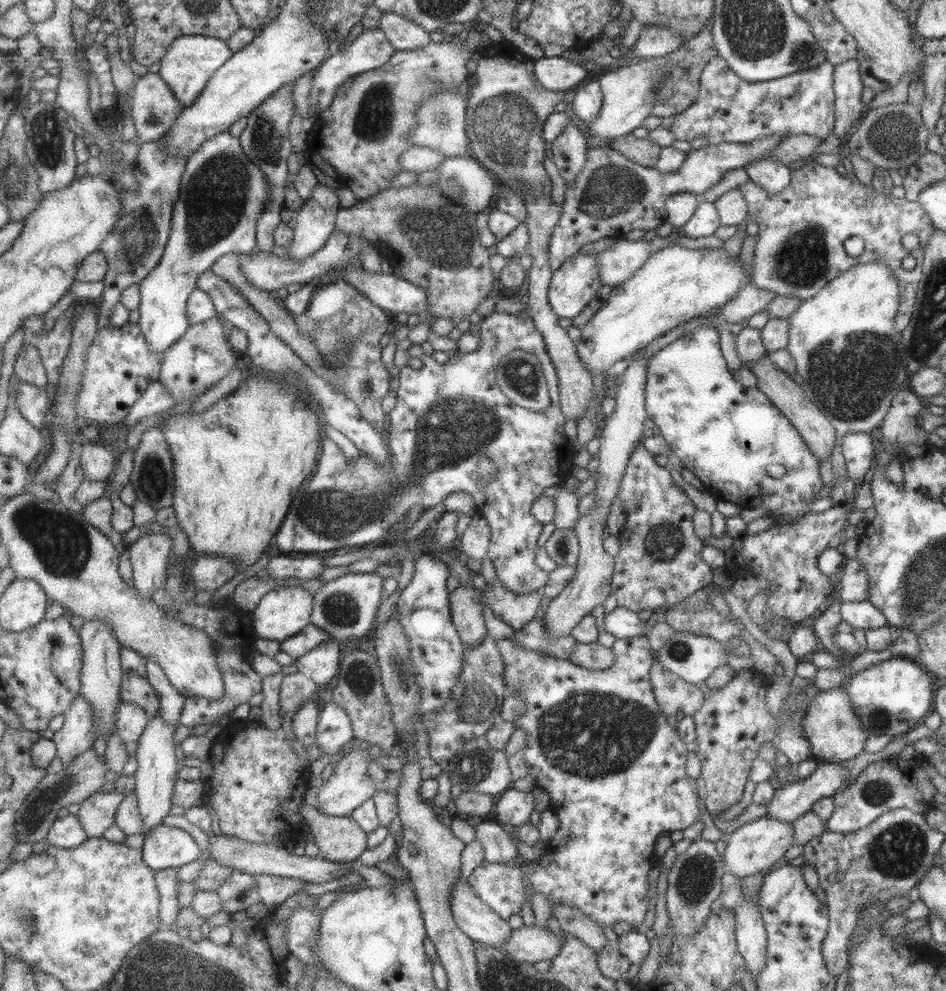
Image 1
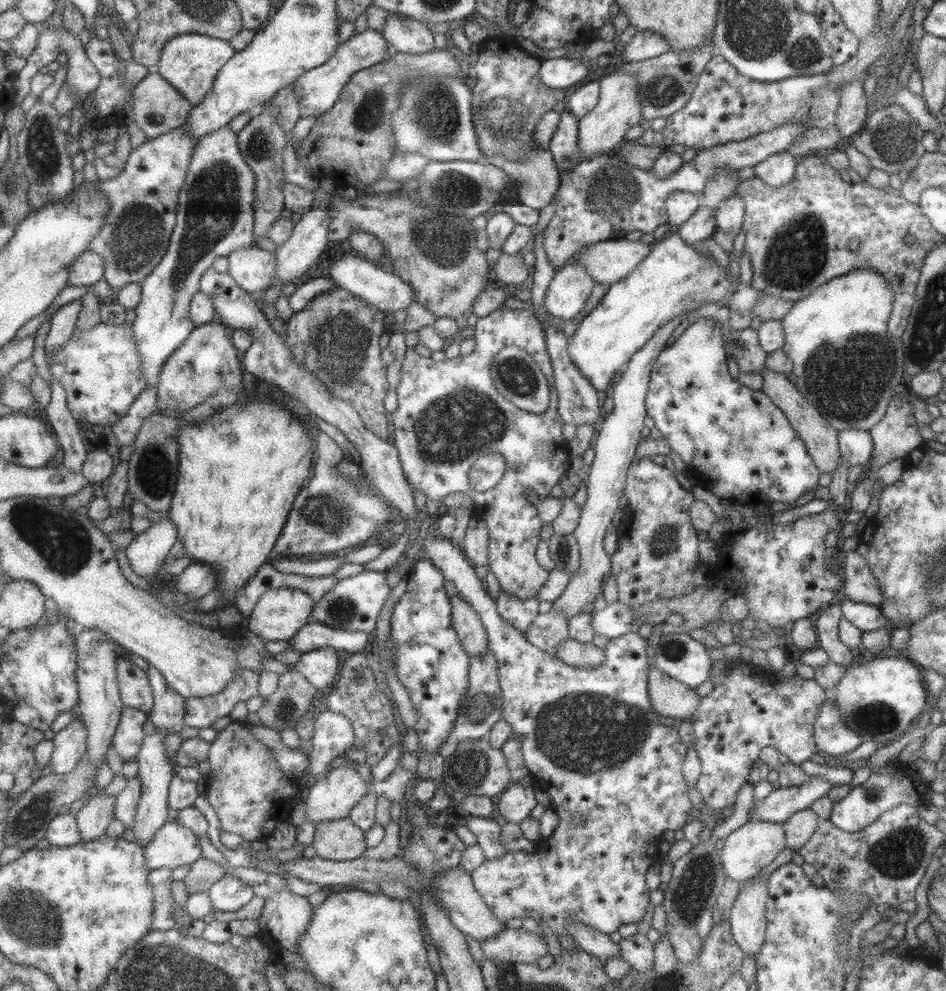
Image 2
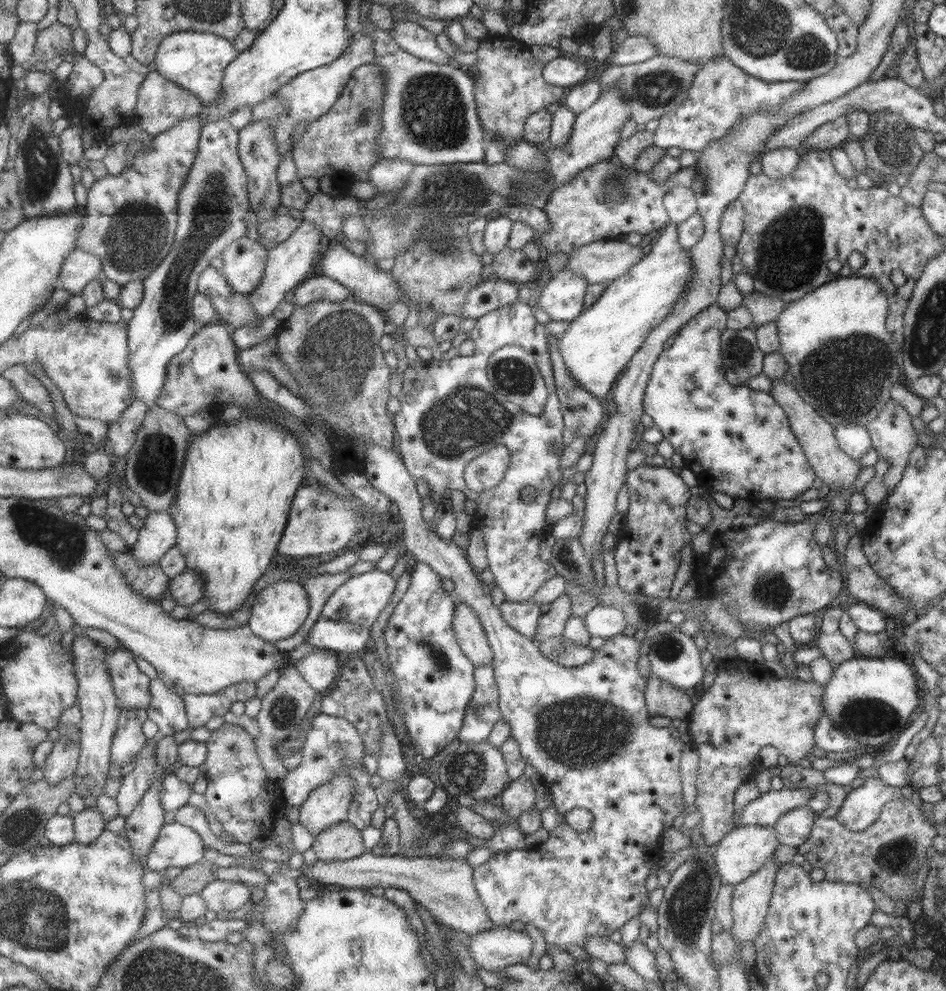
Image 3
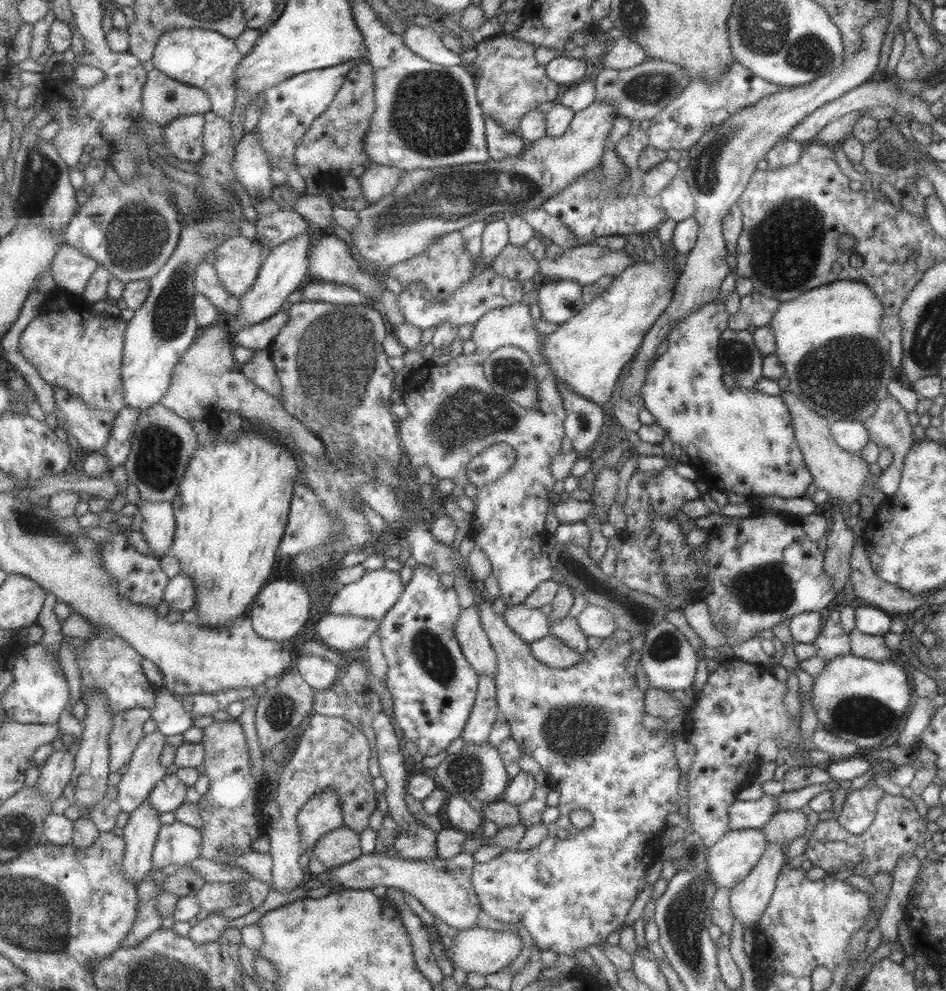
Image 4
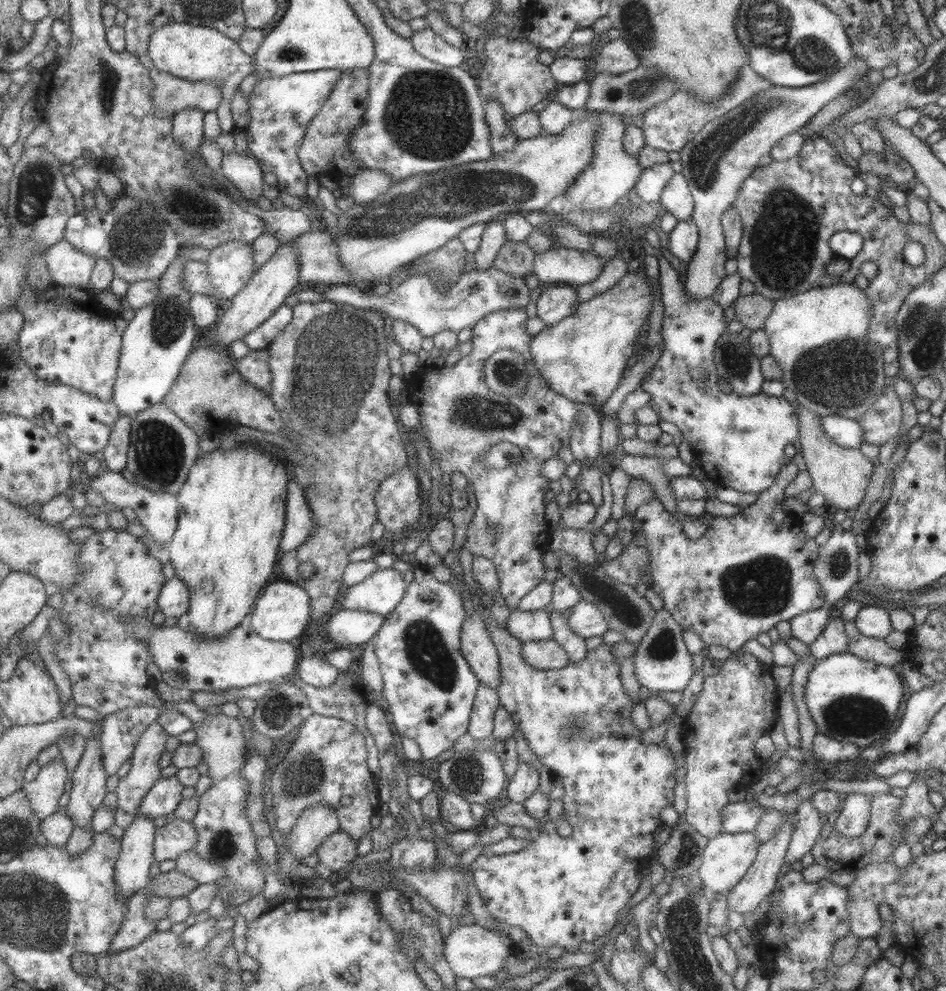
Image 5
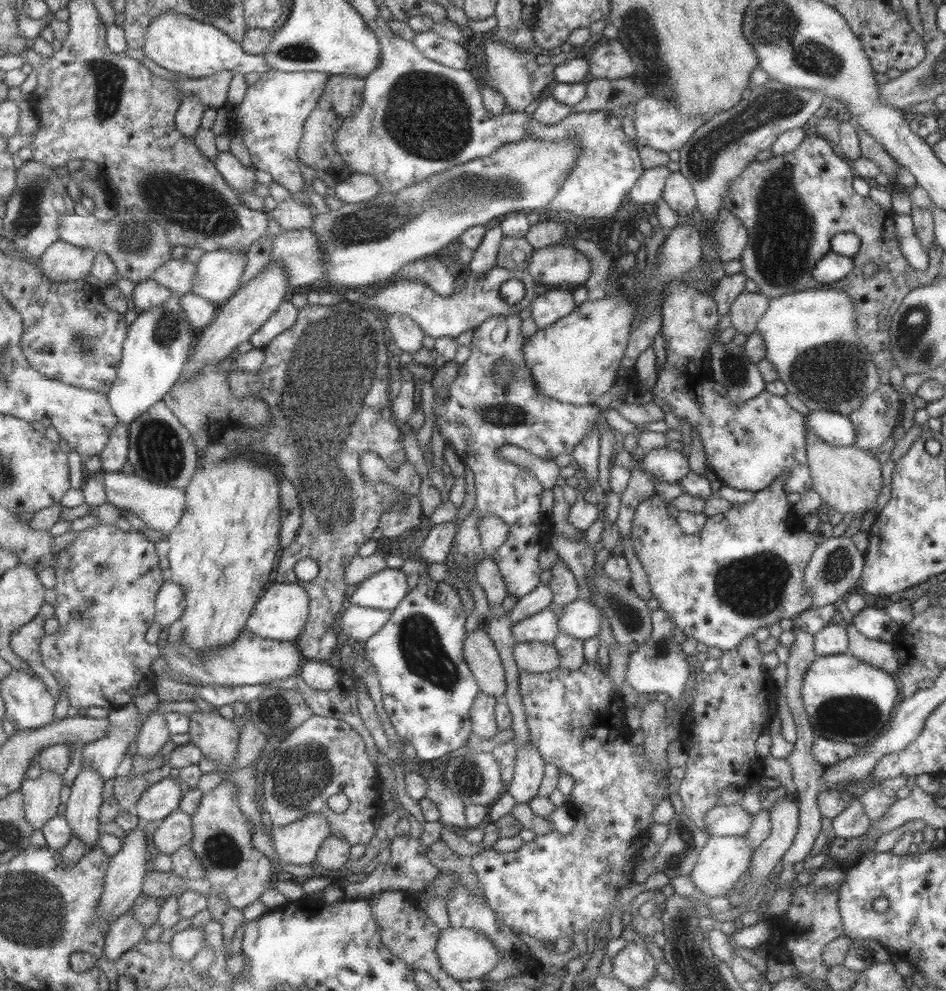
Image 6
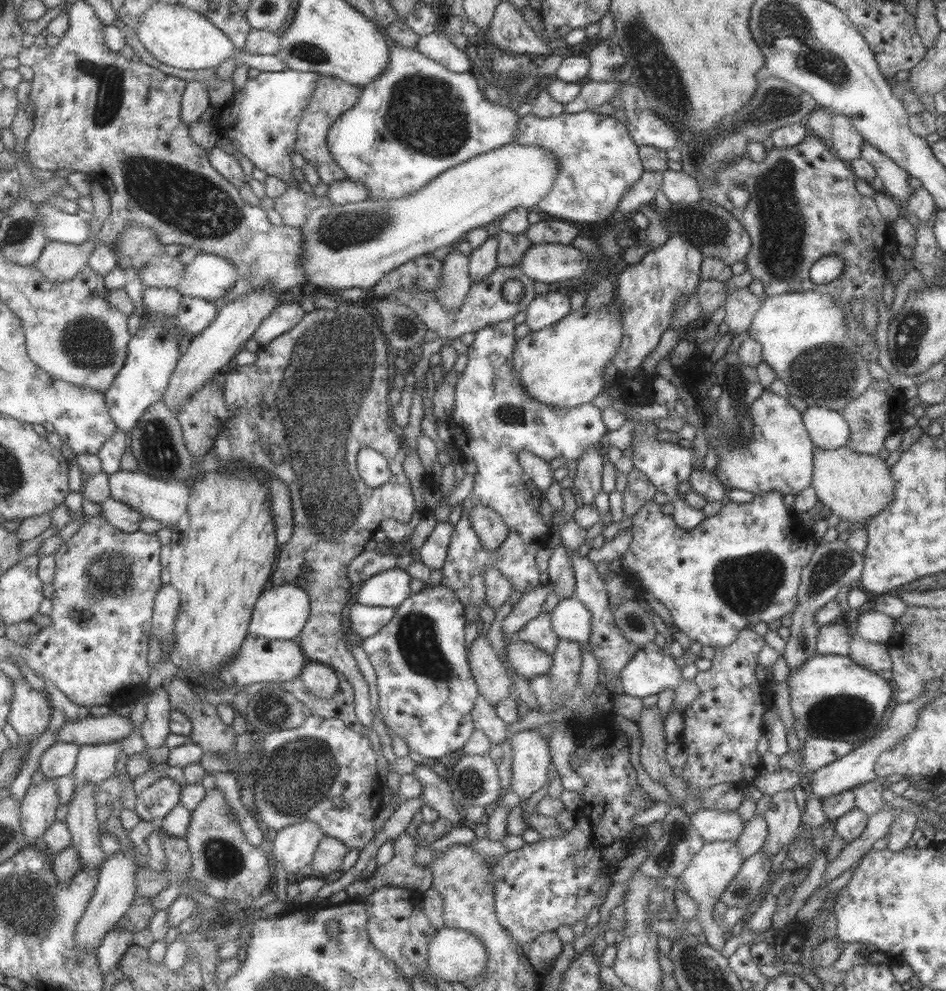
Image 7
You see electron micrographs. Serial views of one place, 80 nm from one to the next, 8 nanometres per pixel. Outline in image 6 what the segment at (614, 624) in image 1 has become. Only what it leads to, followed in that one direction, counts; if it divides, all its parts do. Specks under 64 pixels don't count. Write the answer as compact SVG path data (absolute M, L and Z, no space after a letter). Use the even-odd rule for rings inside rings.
M585 597L571 601L557 612L558 632L563 632L571 638L585 641L594 638L599 633L599 612L591 606Z

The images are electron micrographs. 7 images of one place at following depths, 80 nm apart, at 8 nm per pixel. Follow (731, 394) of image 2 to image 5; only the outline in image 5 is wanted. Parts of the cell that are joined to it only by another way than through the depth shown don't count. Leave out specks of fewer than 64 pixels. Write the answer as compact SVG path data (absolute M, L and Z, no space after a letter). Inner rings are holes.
M647 226L644 229L644 235L641 239L641 242L648 243L650 246L657 248L659 252L659 254L656 255L656 259L658 261L660 273L658 280L660 284L660 301L664 308L660 329L660 333L662 334L663 350L661 351L658 359L655 361L652 370L646 374L646 377L643 377L641 379L639 384L640 389L650 396L650 399L648 400L649 402L647 402L646 406L657 413L657 417L659 417L659 420L665 420L665 422L671 422L671 424L675 424L675 426L677 426L679 432L681 432L682 438L685 438L685 440L687 440L689 446L691 446L692 450L694 451L693 458L698 460L704 474L706 475L706 478L708 479L708 481L712 482L714 487L721 486L733 488L733 490L736 490L737 492L750 492L751 494L757 495L759 492L767 490L775 482L775 477L778 475L779 469L781 467L785 466L786 464L793 463L796 464L798 471L797 474L792 478L792 482L785 487L785 496L796 497L799 492L803 492L803 490L811 488L812 480L811 477L808 475L804 463L804 458L801 454L800 443L798 442L798 419L797 413L795 413L794 406L792 404L789 404L789 402L787 402L787 400L785 400L782 396L771 396L761 391L759 391L757 394L752 394L749 396L739 396L733 394L733 392L731 391L726 394L725 392L719 390L719 388L717 387L718 374L716 366L714 365L714 346L716 340L721 336L721 333L723 332L723 330L725 330L727 324L725 322L725 318L723 317L724 308L720 304L717 304L712 299L712 297L704 298L703 300L692 300L690 296L686 296L686 294L684 294L683 285L681 284L681 282L679 282L679 276L677 275L677 272L673 270L671 264L669 264L669 262L667 262L667 260L665 260L665 258L663 258L663 256L661 255L659 237L653 230L653 226Z

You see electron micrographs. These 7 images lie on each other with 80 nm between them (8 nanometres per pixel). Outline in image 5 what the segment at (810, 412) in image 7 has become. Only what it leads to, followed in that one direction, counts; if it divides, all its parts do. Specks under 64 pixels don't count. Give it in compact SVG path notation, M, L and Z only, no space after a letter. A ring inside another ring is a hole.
M828 415L820 418L820 425L823 432L836 445L843 448L859 449L859 444L863 441L863 429L861 425L851 418L843 418L836 415Z

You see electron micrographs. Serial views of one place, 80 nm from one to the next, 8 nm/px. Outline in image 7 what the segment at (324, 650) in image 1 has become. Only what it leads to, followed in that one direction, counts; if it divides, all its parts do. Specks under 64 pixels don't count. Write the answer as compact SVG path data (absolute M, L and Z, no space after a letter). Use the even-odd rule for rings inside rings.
M309 661L301 676L307 688L321 698L333 698L341 688L342 676L330 665Z

